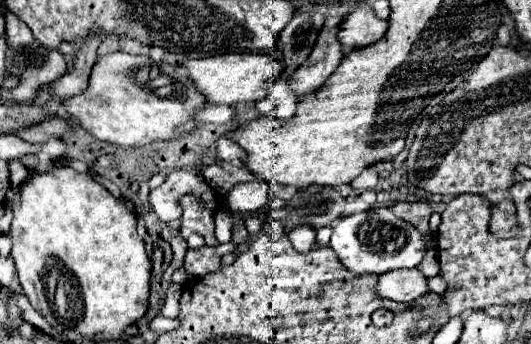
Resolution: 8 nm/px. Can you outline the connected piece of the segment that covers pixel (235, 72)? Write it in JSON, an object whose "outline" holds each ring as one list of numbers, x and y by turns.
{"outline":[[225,53,213,55,207,59,189,59,185,61,191,79,197,89,207,97,209,103,235,105,239,101,259,101,269,95,269,87,275,79,279,79,285,67,265,53]]}

